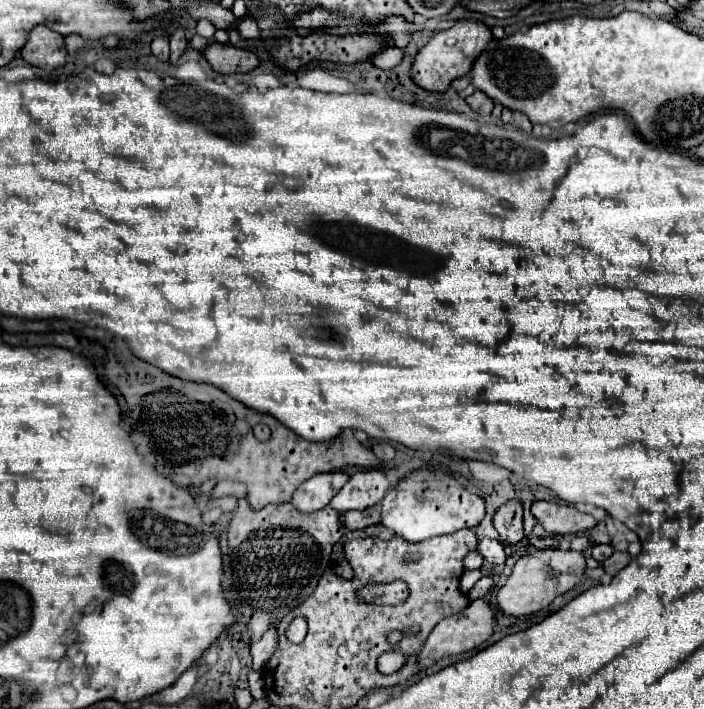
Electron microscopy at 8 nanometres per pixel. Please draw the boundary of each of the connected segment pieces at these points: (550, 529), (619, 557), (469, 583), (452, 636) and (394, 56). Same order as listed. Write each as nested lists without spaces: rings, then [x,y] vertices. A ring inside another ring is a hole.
[[[535,501],[531,513],[549,535],[575,535],[597,525],[593,515],[581,513],[575,507],[565,507],[549,501]]]
[[[615,551],[609,559],[605,559],[601,565],[603,565],[603,569],[605,569],[605,573],[607,575],[615,575],[615,573],[619,573],[627,563],[631,561],[631,557],[627,555],[627,553],[621,553],[621,551]]]
[[[472,570],[472,571],[465,571],[461,577],[461,591],[469,591],[473,585],[475,584],[475,581],[481,577],[481,571],[478,570]]]
[[[485,599],[471,601],[469,607],[465,607],[465,611],[451,615],[447,619],[441,619],[441,623],[437,623],[437,627],[431,631],[429,639],[423,643],[417,659],[419,659],[419,663],[421,661],[437,661],[441,657],[471,651],[471,649],[479,647],[481,643],[485,643],[491,637],[491,633],[493,633],[493,609],[489,607],[489,603]]]
[[[387,47],[385,51],[381,51],[375,59],[373,59],[373,65],[377,65],[379,69],[393,69],[397,67],[405,57],[405,49],[399,49],[399,47]]]

